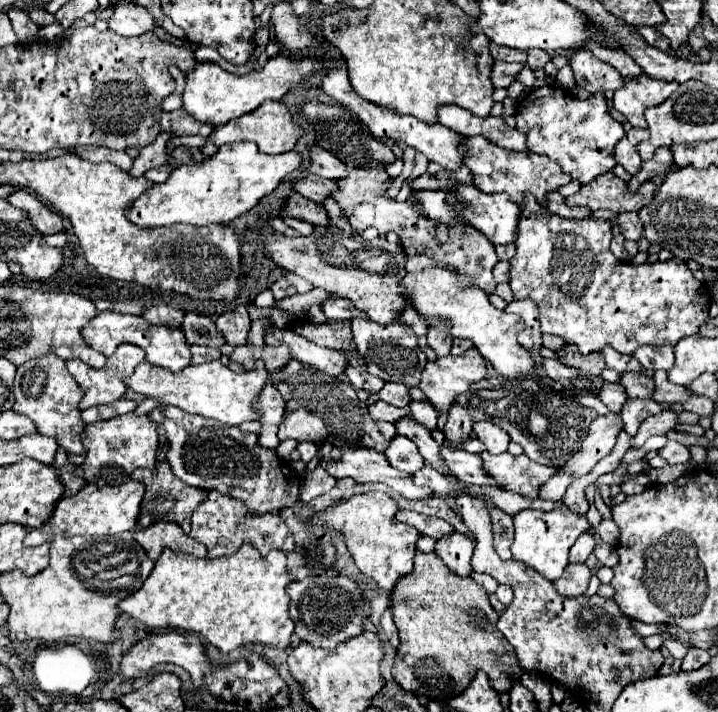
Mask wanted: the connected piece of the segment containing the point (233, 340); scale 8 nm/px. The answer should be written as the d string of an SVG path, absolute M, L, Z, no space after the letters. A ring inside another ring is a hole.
M238 306L236 310L224 312L216 320L218 330L224 334L226 342L232 346L242 346L246 344L246 334L250 330L250 316L246 306Z

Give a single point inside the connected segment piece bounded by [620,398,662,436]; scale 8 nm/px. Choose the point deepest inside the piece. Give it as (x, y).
(635, 411)

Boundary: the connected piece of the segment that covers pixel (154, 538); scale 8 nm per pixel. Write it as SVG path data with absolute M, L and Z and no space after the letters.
M156 522L148 528L138 528L134 530L134 538L152 560L158 560L166 546L174 552L186 552L200 558L208 556L206 546L184 534L184 530L176 526L176 522Z

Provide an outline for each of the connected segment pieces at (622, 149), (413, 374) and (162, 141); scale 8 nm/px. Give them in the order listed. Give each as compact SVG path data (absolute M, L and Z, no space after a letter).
M636 128L634 130L634 140L632 138L628 138L628 136L624 136L618 144L616 144L616 160L618 160L618 164L620 166L624 166L624 170L628 172L628 174L638 174L638 170L640 170L640 166L642 166L642 160L640 160L640 156L638 156L638 150L636 150L636 144L642 140L642 138L646 138L646 130L640 130L640 128Z
M354 318L352 336L354 336L358 352L366 360L368 372L372 376L382 378L384 382L402 382L408 388L414 388L420 384L422 370L428 360L426 360L426 354L418 348L418 336L412 332L410 326L406 326L404 322L378 324L378 322L372 322L366 318Z
M160 132L154 144L148 144L148 146L140 148L140 156L134 160L130 175L140 177L150 168L158 168L162 164L168 164L168 160L172 158L172 150L168 150L170 140L172 140L172 134Z

